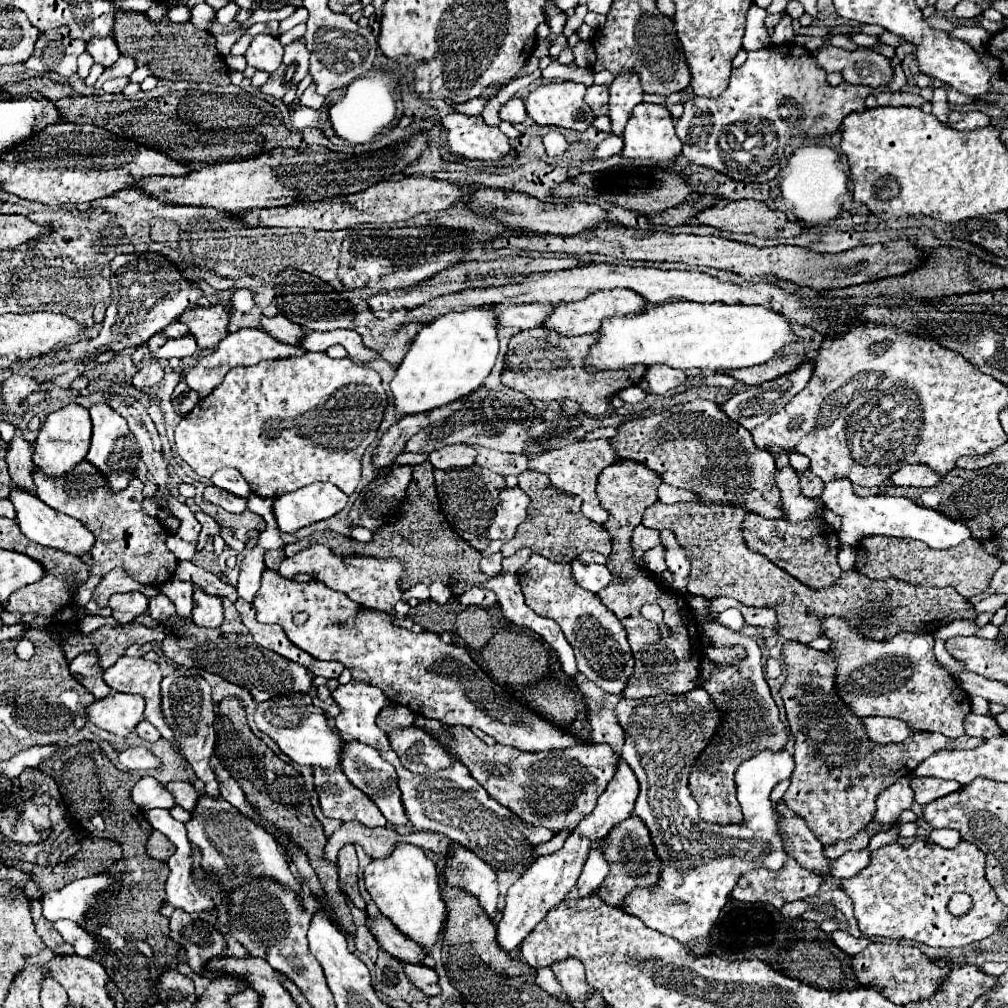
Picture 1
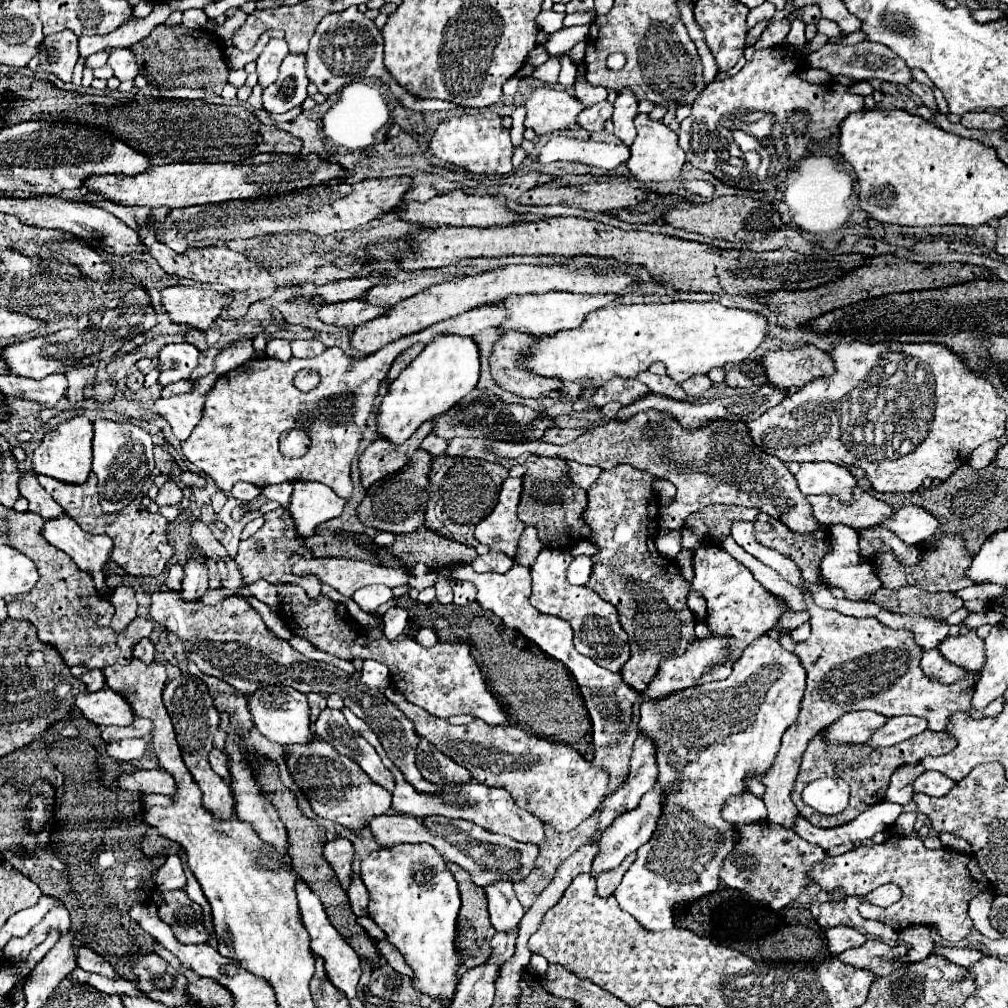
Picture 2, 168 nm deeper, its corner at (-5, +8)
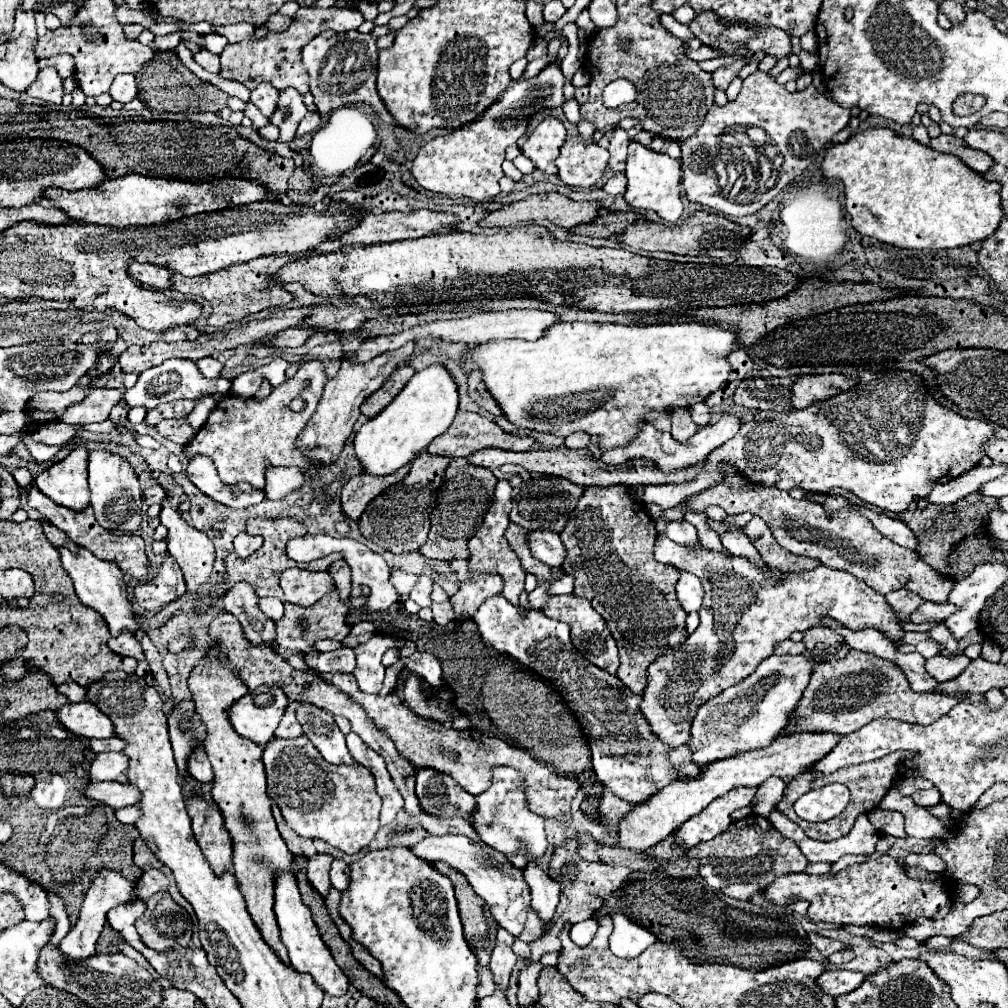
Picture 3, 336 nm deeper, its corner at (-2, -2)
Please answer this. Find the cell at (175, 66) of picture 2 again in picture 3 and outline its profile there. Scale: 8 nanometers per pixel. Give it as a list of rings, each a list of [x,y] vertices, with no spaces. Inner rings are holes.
[[[156,52],[154,60],[144,64],[140,74],[136,74],[138,82],[138,98],[144,102],[144,106],[168,112],[178,108],[178,112],[218,112],[226,106],[228,94],[214,88],[208,82],[202,82],[194,72],[190,72],[180,58],[174,52]]]

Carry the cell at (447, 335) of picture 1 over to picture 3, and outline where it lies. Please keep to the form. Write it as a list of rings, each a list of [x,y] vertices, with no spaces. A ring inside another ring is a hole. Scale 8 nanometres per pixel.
[[[430,364],[416,372],[402,392],[374,418],[370,418],[354,438],[354,450],[370,474],[392,474],[408,464],[436,436],[444,434],[458,412],[458,386],[444,364]]]

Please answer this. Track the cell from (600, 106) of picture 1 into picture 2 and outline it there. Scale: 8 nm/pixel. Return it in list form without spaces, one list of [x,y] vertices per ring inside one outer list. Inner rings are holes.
[[[605,100],[601,104],[595,104],[591,108],[585,108],[579,118],[577,118],[577,124],[587,130],[587,132],[603,132],[605,128],[605,120],[611,118],[611,112],[613,112],[613,106]]]

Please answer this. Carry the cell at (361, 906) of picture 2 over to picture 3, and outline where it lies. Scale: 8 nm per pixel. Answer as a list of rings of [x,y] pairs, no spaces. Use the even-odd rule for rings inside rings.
[[[334,860],[334,862],[332,862],[330,880],[332,880],[332,886],[334,886],[336,890],[340,890],[340,892],[348,890],[348,886],[350,886],[350,876],[348,876],[348,872],[350,872],[350,868],[348,868],[348,864],[346,864],[344,860]]]

